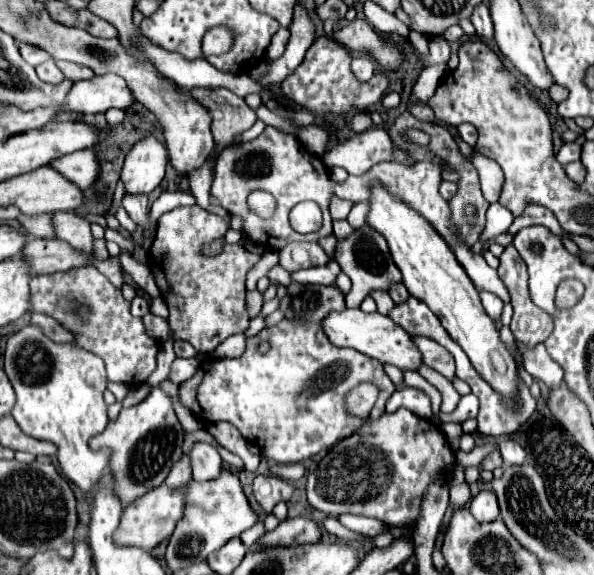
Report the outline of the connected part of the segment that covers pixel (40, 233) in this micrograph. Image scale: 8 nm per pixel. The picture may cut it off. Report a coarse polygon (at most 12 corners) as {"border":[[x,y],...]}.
{"border":[[52,215],[22,217],[36,239],[56,239]]}

